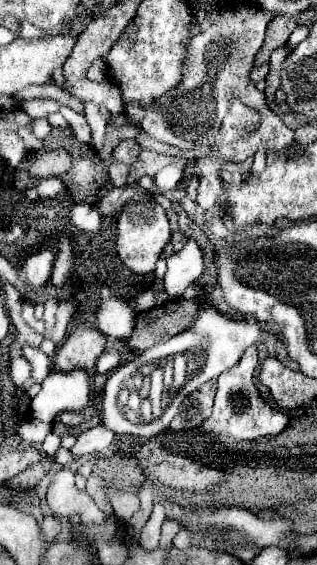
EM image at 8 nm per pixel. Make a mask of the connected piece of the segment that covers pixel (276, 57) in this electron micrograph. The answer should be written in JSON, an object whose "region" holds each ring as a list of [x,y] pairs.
{"region":[[[281,46],[281,48],[277,48],[277,50],[271,54],[269,74],[267,74],[269,82],[267,82],[267,88],[265,88],[265,96],[267,96],[269,100],[273,100],[273,94],[275,94],[275,90],[279,88],[279,68],[281,68],[281,64],[283,64],[283,60],[287,58],[289,52],[291,52],[289,46]]]}

